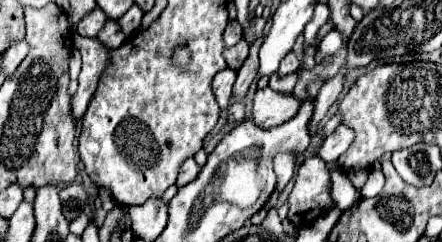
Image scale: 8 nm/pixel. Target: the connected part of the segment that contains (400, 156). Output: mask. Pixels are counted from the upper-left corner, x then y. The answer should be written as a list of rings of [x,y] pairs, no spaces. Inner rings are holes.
[[[410,149],[394,151],[394,153],[392,153],[392,163],[394,163],[396,171],[400,173],[400,177],[402,177],[406,183],[416,185],[416,187],[422,187],[422,185],[424,185],[422,177],[418,177],[418,175],[412,171],[412,167],[410,167],[410,155],[412,155]]]

